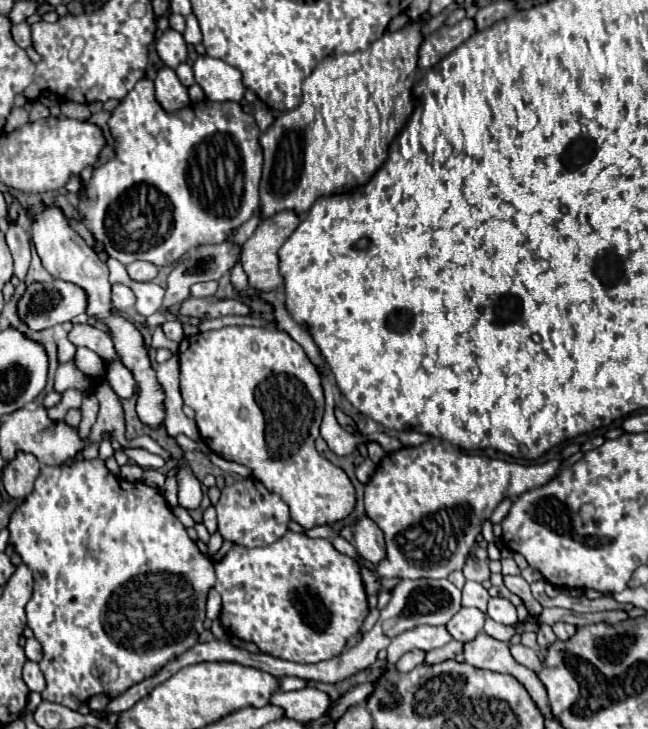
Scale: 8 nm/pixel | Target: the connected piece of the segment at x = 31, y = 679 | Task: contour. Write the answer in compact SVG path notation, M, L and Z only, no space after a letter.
M27 661L25 663L25 667L23 667L23 681L27 683L27 687L31 691L39 691L41 693L45 689L45 677L43 677L43 673L39 669L39 663L35 663L35 661Z

